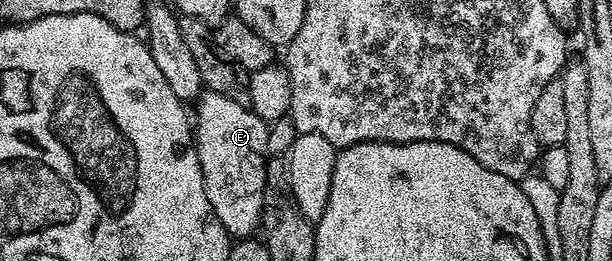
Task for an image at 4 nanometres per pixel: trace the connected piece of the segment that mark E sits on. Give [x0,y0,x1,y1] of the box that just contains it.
[192,90,270,240]

